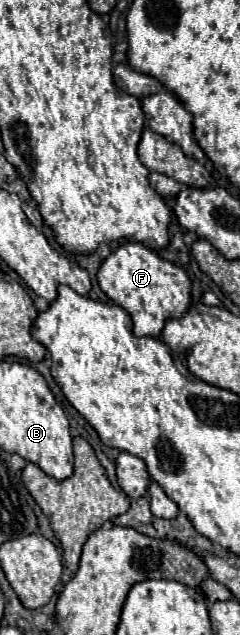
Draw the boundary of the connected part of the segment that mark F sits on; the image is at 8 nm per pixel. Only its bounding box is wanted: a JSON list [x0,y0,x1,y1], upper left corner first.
[97,243,191,337]

